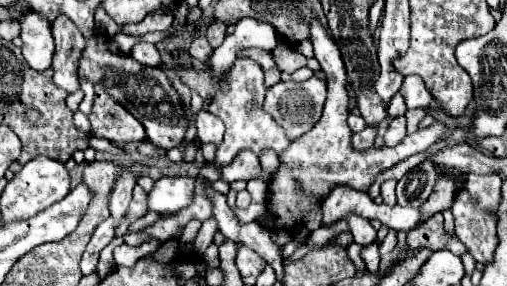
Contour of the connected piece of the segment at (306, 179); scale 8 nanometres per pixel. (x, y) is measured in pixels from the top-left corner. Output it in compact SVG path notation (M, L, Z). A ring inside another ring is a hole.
M312 20L310 32L312 32L310 40L314 44L314 58L320 62L320 68L326 74L326 82L328 82L326 106L324 106L322 118L318 120L318 126L314 126L314 130L310 130L310 134L302 134L300 138L292 140L290 146L278 156L280 166L270 178L268 196L266 196L268 228L284 230L290 236L298 234L304 228L304 216L310 210L314 210L316 204L320 204L332 192L334 186L348 186L348 188L354 188L360 192L368 192L368 188L376 182L378 174L396 166L398 162L406 160L412 154L424 152L428 146L432 146L438 138L446 136L446 132L448 132L442 122L434 122L426 130L406 136L394 148L378 146L378 148L370 148L370 150L354 150L350 146L352 130L346 124L346 118L350 114L350 110L348 110L350 96L346 90L348 78L346 78L342 54L340 54L336 42L332 40L332 36L326 32L326 28L320 22Z

